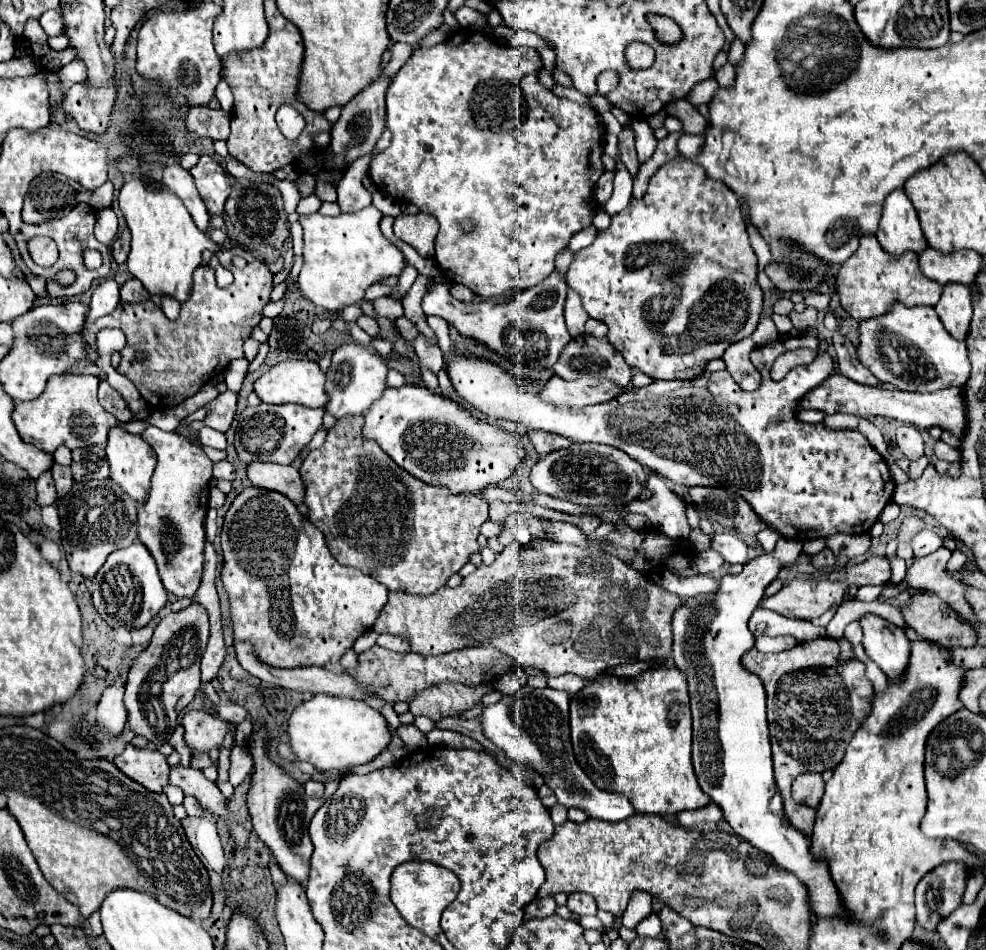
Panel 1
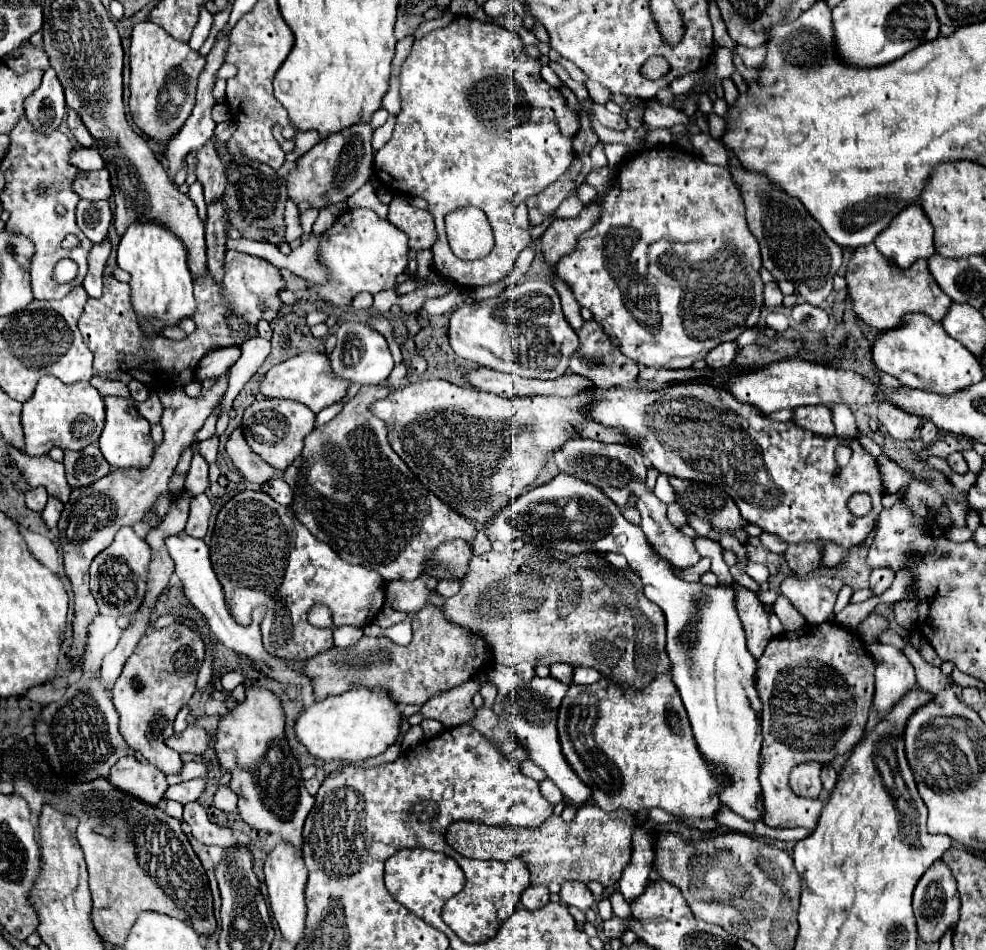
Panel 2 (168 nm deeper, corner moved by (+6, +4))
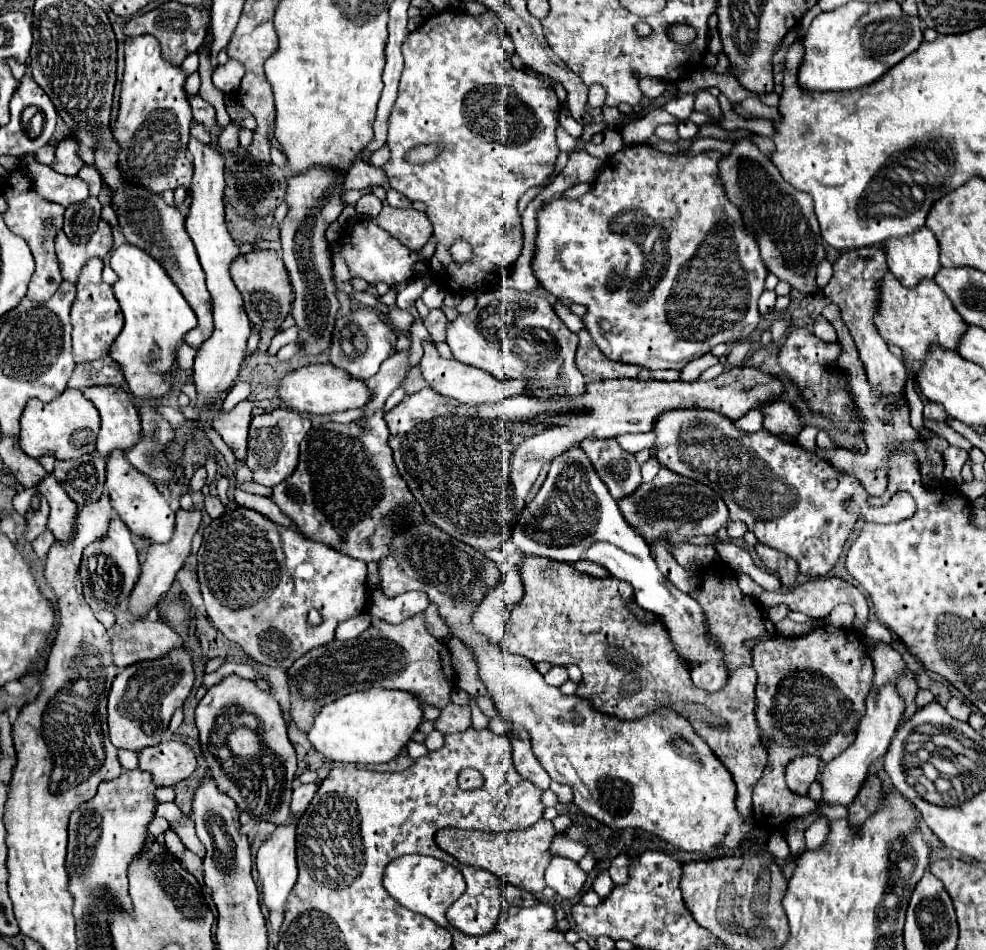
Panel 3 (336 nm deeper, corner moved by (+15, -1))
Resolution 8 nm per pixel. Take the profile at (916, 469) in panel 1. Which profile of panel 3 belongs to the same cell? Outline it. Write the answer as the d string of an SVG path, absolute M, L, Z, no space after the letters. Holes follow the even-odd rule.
M924 403L924 419L934 419L934 421L944 421L948 419L944 409L940 409L940 405L934 403Z

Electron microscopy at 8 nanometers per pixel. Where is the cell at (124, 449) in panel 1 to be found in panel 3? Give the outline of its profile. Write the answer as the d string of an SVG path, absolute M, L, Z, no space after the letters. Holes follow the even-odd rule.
M88 387L84 391L84 397L88 397L94 407L100 411L100 431L96 437L96 451L102 457L110 457L114 451L126 453L128 449L132 449L140 437L142 437L142 427L140 427L140 415L132 403L130 393L126 393L122 387Z

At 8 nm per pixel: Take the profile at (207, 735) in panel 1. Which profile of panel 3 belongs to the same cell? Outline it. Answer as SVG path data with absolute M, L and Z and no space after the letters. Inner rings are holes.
M176 739L142 749L138 753L138 759L140 769L152 773L158 787L176 785L178 781L190 777L196 769L194 751Z

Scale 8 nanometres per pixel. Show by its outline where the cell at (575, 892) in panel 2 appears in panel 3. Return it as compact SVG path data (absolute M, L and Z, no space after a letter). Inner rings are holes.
M554 857L546 869L546 885L566 901L572 901L582 891L584 881L586 873L578 867L578 863L564 857Z

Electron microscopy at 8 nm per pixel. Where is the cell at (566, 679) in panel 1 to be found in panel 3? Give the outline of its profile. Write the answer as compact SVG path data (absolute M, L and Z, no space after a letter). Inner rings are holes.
M552 667L546 675L544 675L546 683L552 685L552 687L560 687L564 681L568 681L568 673L566 673L566 667Z

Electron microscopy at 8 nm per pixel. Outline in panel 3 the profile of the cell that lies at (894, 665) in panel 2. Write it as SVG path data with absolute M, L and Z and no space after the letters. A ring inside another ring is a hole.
M886 683L880 689L870 691L870 695L866 699L866 713L860 719L856 741L840 757L826 763L820 777L818 777L818 781L820 781L822 789L824 789L824 797L822 797L824 801L840 803L840 805L850 805L854 801L862 781L866 779L870 763L880 759L886 753L888 741L892 739L892 733L896 733L896 727L898 727L898 723L900 723L900 719L904 715L904 709L906 709L904 699L898 693L894 683Z

